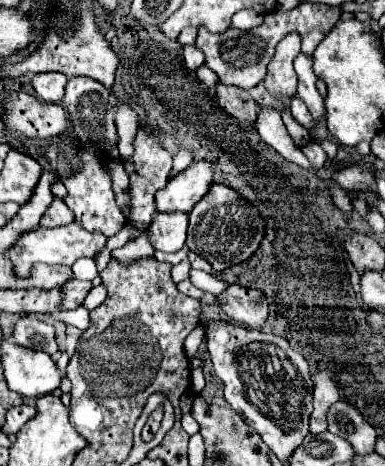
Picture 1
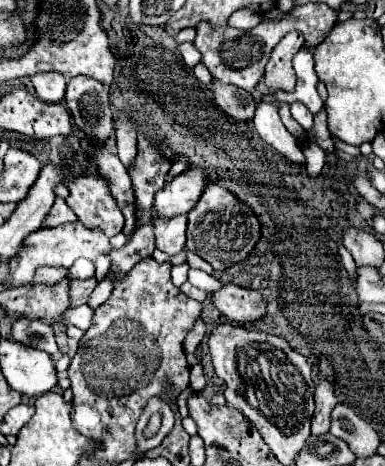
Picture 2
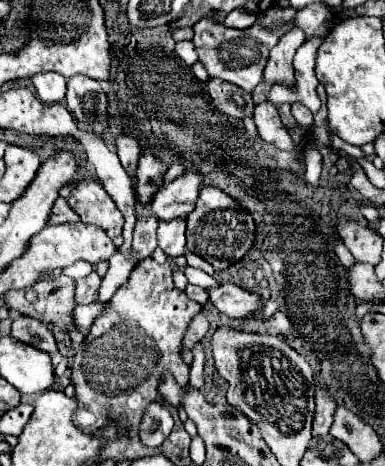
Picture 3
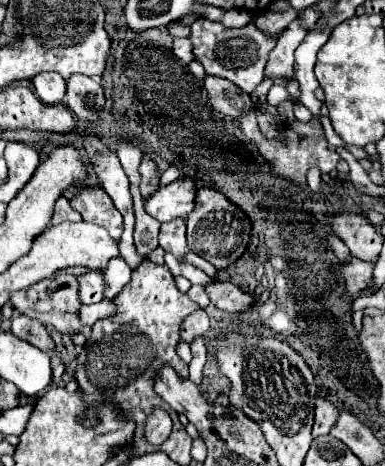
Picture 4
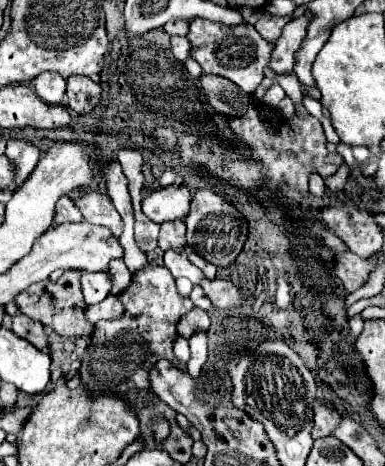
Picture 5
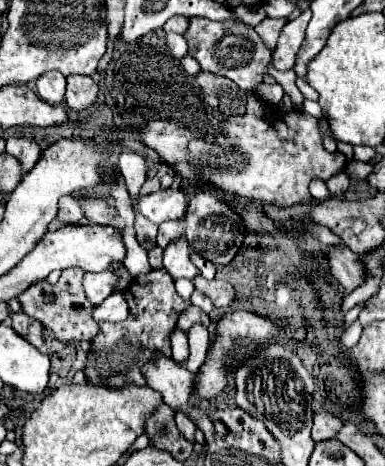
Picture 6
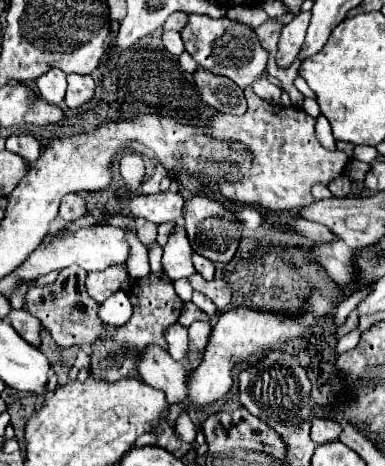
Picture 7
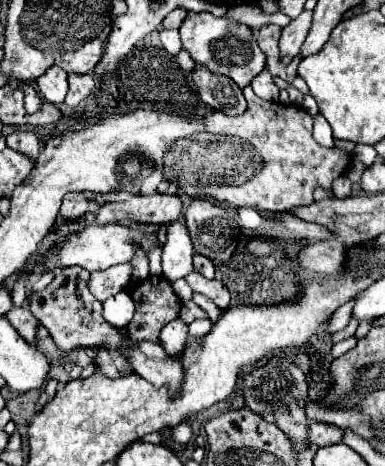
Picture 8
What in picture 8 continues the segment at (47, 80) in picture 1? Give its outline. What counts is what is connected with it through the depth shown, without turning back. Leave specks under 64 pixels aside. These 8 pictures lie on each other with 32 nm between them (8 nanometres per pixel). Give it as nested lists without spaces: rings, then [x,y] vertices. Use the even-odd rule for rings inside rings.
[[[52,66],[36,80],[36,84],[38,84],[42,98],[58,106],[64,102],[64,96],[68,92],[68,74],[62,68]]]

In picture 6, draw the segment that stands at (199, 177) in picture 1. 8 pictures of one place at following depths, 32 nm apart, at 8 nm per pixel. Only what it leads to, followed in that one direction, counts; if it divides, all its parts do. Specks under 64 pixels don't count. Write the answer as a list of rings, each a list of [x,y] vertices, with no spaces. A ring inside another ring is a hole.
[[[158,190],[134,200],[134,212],[146,216],[154,224],[180,220],[186,212],[188,196],[182,190]]]

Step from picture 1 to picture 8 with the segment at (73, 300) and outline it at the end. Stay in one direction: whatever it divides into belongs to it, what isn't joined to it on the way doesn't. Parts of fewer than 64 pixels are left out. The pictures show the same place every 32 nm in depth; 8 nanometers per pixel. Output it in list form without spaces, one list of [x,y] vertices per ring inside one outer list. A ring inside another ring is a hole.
[[[118,264],[112,268],[106,268],[102,272],[92,272],[90,278],[90,290],[98,300],[106,300],[110,296],[120,294],[122,290],[126,290],[126,286],[132,280],[132,264]]]

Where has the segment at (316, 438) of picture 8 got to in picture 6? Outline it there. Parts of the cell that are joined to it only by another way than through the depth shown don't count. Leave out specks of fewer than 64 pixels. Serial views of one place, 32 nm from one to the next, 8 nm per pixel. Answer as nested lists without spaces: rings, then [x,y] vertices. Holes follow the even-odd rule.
[[[326,410],[316,412],[314,416],[314,426],[312,426],[312,440],[320,442],[320,440],[330,440],[336,438],[336,432],[340,430],[342,420]]]

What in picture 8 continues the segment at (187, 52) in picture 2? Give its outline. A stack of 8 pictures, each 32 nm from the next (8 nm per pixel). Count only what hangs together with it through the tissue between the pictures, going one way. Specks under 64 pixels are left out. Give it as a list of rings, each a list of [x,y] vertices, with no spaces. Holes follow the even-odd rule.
[[[160,30],[160,42],[162,42],[162,46],[170,52],[170,54],[176,54],[180,48],[182,48],[182,44],[180,44],[180,36],[178,36],[178,30]]]

